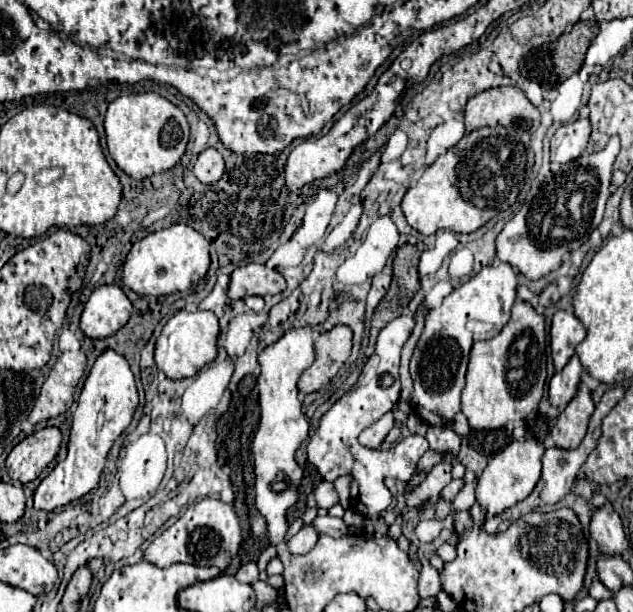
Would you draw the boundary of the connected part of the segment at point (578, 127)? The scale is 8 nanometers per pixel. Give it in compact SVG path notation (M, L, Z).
M577 118L571 124L563 124L551 138L551 160L565 164L583 154L591 132L589 118Z

